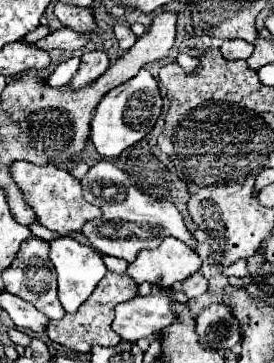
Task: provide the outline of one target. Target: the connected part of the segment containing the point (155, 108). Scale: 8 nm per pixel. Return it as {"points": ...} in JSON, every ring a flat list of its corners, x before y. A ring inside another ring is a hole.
{"points":[[140,70,138,76,134,76,132,80,124,82,122,86,110,90,102,102,98,104,94,118,92,118,92,132,90,132,90,140,94,144,94,148,98,150,98,154,102,154,104,158,116,158,120,156,126,148,134,146,136,142,140,142,156,124,156,120,160,118,162,112,162,96,158,90,158,84,154,80,154,76,148,70]]}

